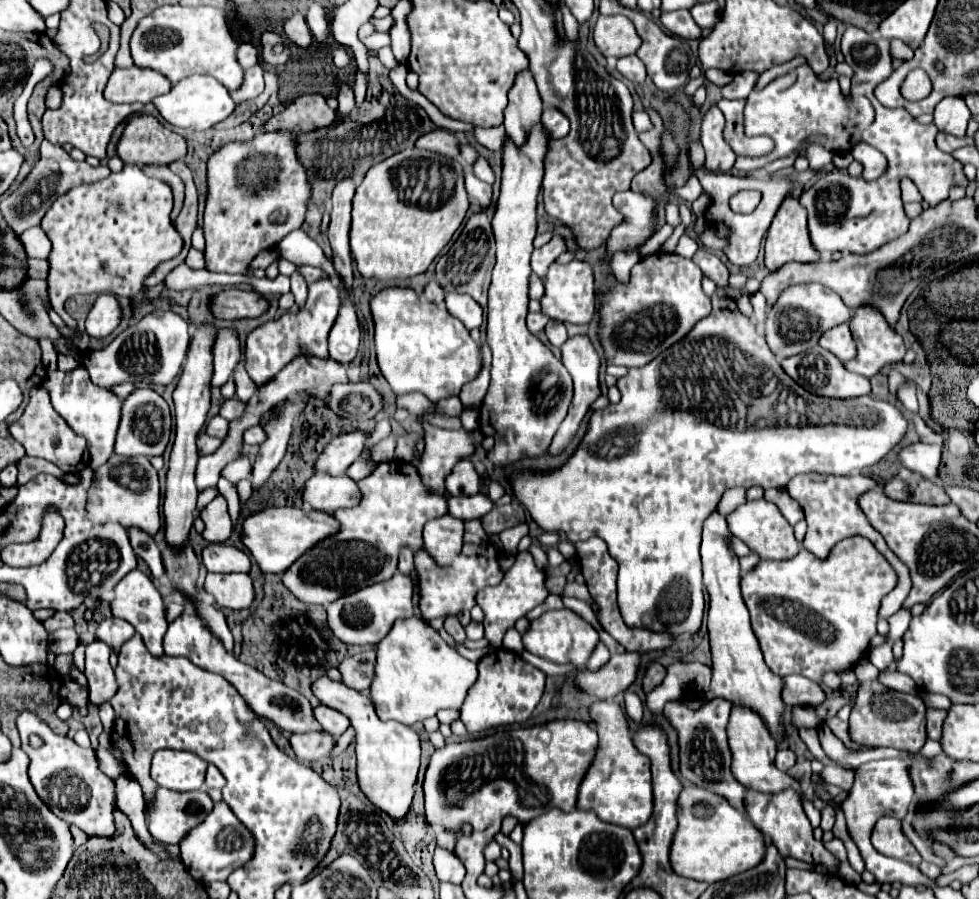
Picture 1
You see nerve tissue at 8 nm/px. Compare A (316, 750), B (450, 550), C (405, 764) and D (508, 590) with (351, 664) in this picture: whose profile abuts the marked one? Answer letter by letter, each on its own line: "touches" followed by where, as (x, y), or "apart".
A: apart
B: apart
C: touches (355, 689)
D: apart

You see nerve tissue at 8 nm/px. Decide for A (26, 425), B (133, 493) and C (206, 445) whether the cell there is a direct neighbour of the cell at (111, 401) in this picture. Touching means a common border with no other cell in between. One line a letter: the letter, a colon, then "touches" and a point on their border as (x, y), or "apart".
A: touches (67, 423)
B: touches (104, 462)
C: apart

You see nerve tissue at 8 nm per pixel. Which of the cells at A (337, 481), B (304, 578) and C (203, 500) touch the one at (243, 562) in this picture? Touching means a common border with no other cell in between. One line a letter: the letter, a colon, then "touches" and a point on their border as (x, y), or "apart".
A: apart
B: apart
C: apart

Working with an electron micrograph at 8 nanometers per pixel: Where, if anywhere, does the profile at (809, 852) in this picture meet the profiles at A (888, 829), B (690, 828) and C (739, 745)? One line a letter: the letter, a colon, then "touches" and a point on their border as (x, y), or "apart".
A: apart
B: touches (755, 825)
C: touches (774, 792)

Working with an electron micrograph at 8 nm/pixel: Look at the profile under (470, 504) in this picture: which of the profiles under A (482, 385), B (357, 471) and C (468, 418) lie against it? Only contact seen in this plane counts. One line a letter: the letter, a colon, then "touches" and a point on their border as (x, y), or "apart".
A: apart
B: apart
C: apart

